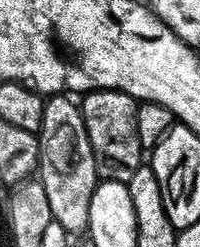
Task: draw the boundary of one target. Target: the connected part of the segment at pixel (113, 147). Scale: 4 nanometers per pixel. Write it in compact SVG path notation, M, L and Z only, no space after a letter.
M89 91L79 100L79 109L85 121L86 137L90 141L90 149L96 155L99 166L103 168L111 178L121 181L127 180L133 171L142 166L143 157L146 155L146 148L142 141L138 141L138 113L136 108L138 100L130 97L125 91Z

